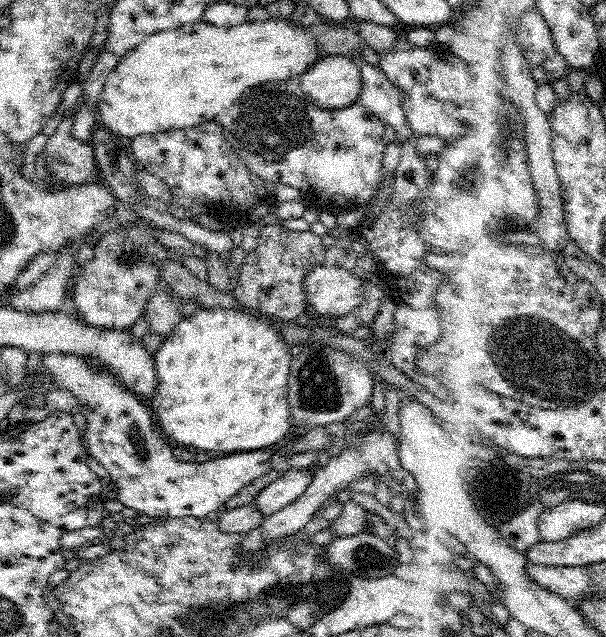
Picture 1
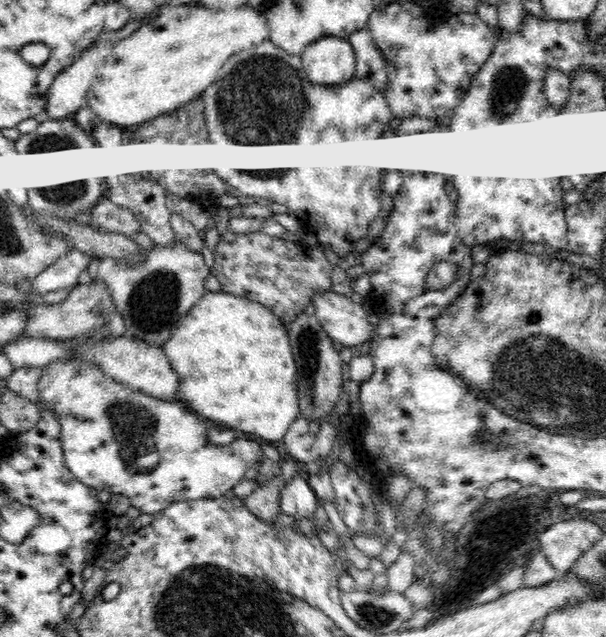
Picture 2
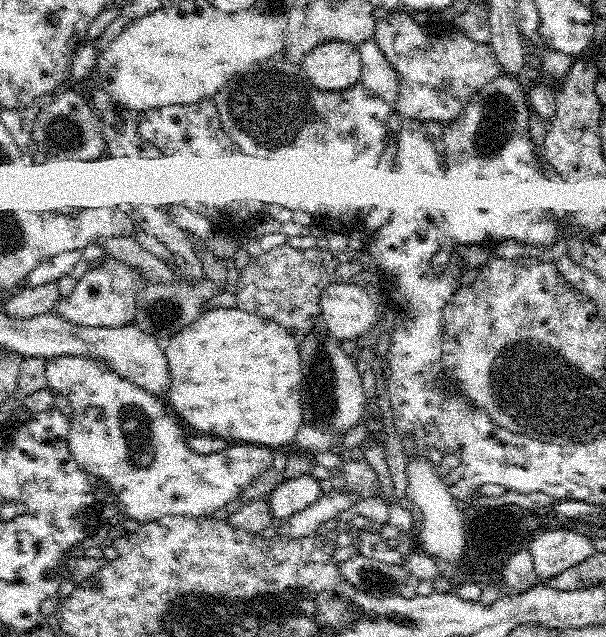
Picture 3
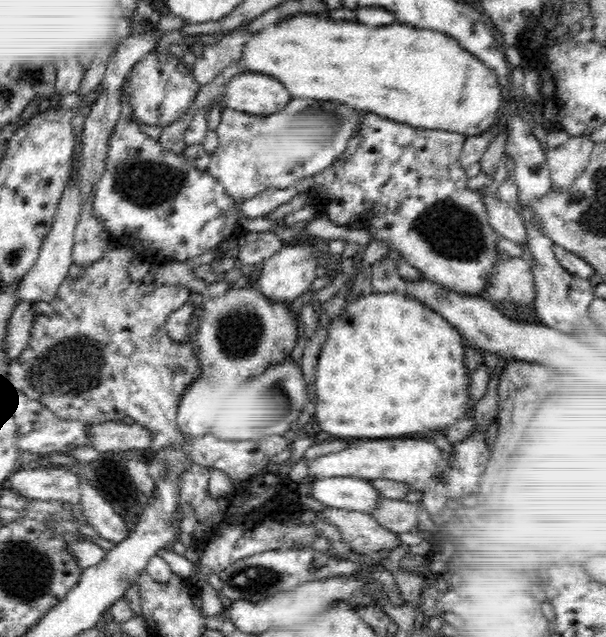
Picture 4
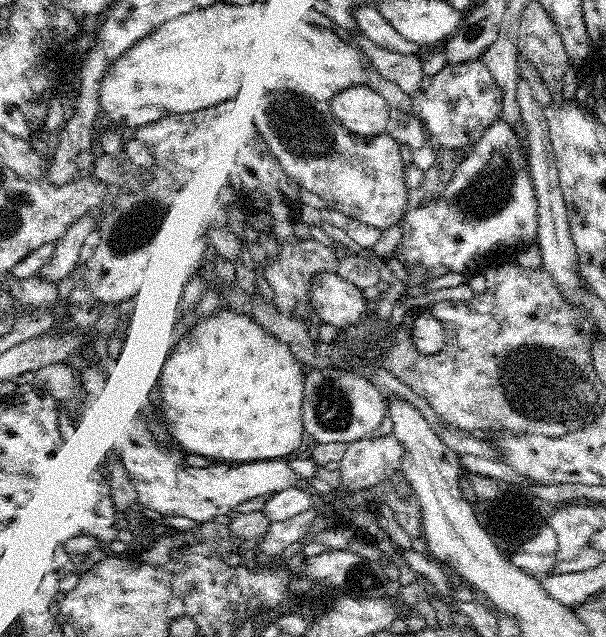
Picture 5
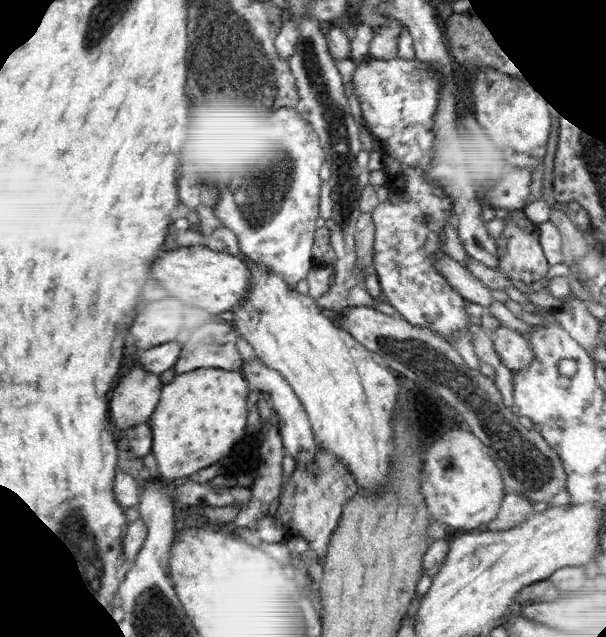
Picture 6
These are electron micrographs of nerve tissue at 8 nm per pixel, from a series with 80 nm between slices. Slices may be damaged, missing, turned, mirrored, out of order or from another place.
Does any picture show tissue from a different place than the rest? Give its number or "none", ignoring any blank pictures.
6

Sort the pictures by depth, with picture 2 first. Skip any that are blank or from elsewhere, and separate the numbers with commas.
2, 3, 1, 5, 4

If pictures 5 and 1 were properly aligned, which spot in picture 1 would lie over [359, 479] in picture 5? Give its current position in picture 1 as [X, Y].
[357, 462]

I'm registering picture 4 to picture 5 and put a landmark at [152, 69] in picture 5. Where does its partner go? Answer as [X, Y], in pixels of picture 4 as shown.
[455, 81]

